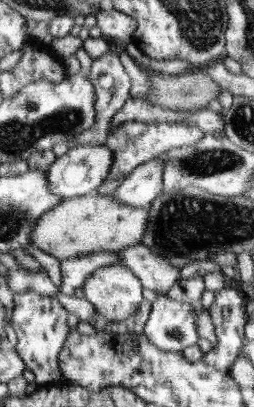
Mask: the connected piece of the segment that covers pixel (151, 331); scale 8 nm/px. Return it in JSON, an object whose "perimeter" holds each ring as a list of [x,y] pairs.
{"perimeter":[[[159,294],[144,324],[144,335],[163,353],[179,352],[197,346],[197,325],[191,303],[167,299]]]}

